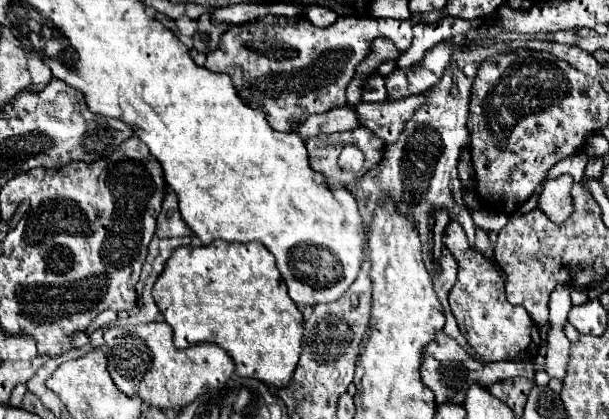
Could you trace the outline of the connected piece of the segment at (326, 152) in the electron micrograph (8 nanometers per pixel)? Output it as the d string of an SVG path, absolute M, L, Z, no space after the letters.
M324 136L310 138L306 142L308 162L314 172L320 172L324 176L324 180L330 180L334 186L350 188L352 184L356 184L356 176L342 172L338 166L338 156L340 156L342 146L344 144L336 144L334 140L324 138Z

